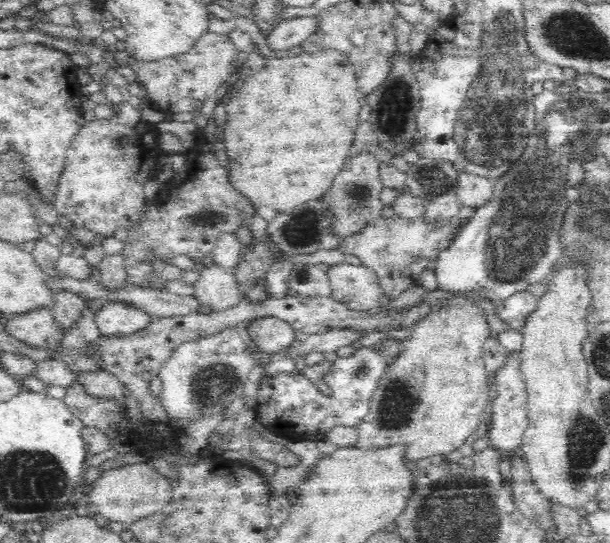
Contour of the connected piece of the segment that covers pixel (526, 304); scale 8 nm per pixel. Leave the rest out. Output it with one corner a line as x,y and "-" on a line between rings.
530,291
514,293
514,296
504,300
492,301
497,319
502,319
509,329
520,332
526,325
530,314
538,307
539,298

